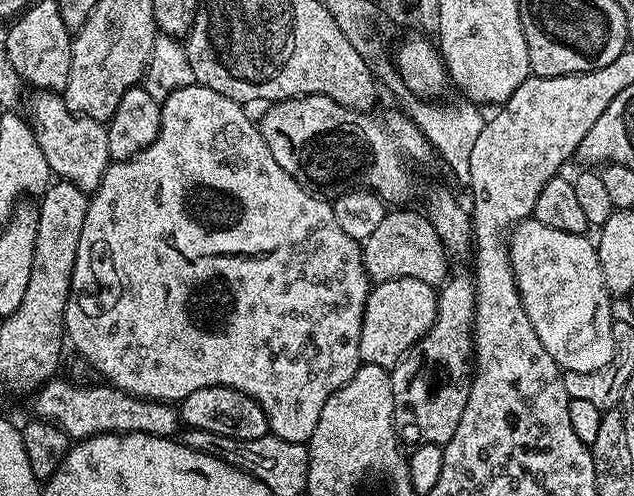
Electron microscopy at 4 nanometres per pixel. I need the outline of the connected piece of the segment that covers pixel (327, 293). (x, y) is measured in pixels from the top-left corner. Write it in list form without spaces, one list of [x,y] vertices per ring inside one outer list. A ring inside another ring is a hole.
[[[200,85],[176,89],[161,103],[161,128],[155,141],[151,141],[151,145],[147,145],[139,154],[132,155],[130,159],[110,162],[109,167],[103,173],[103,181],[97,190],[92,192],[87,217],[83,217],[83,233],[79,233],[79,249],[75,253],[69,300],[65,306],[65,334],[68,342],[73,342],[74,349],[105,378],[102,380],[108,386],[117,388],[118,391],[126,391],[128,395],[135,395],[139,399],[156,399],[163,403],[176,404],[191,393],[195,393],[195,389],[232,387],[234,391],[242,391],[244,395],[248,395],[250,400],[261,408],[272,434],[283,437],[283,441],[308,444],[309,439],[315,433],[319,413],[323,413],[323,405],[327,405],[329,398],[340,387],[347,385],[347,381],[351,381],[351,377],[355,377],[355,373],[362,365],[359,353],[359,337],[363,325],[365,302],[371,290],[371,280],[369,274],[365,272],[365,266],[361,260],[362,244],[358,240],[347,237],[347,233],[343,233],[343,229],[339,229],[339,221],[335,221],[332,202],[328,198],[314,193],[310,188],[304,187],[299,181],[295,181],[295,177],[291,177],[291,173],[287,173],[287,169],[279,166],[279,161],[275,161],[275,157],[271,157],[271,149],[267,149],[258,124],[254,120],[252,123],[245,111],[248,110],[242,104],[235,102],[231,97],[223,97],[223,93],[215,93],[215,89],[207,89]]]

